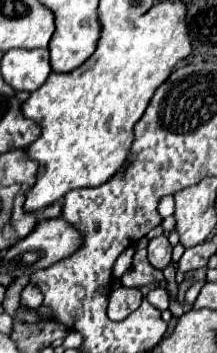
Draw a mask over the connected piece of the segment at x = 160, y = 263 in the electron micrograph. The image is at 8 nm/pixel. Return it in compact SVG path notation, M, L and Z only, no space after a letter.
M164 235L150 239L148 243L148 259L156 269L164 269L172 257L172 245Z

